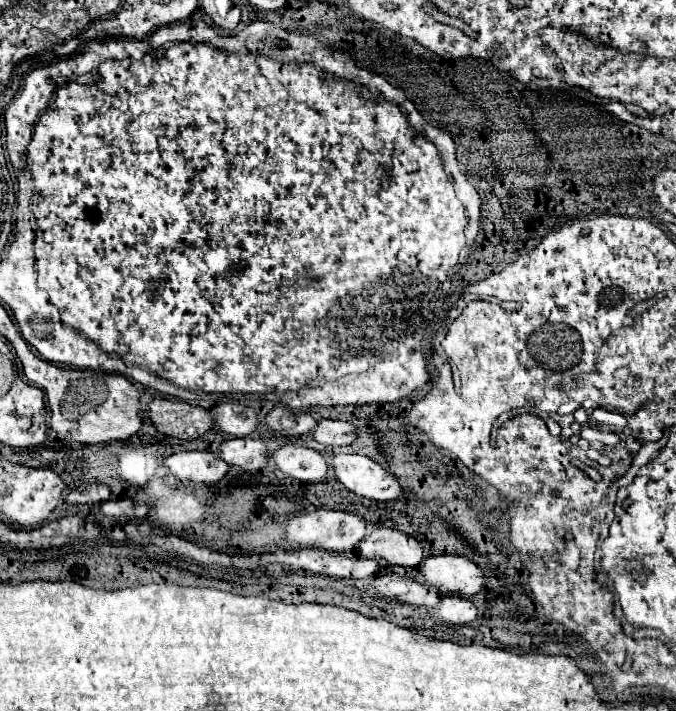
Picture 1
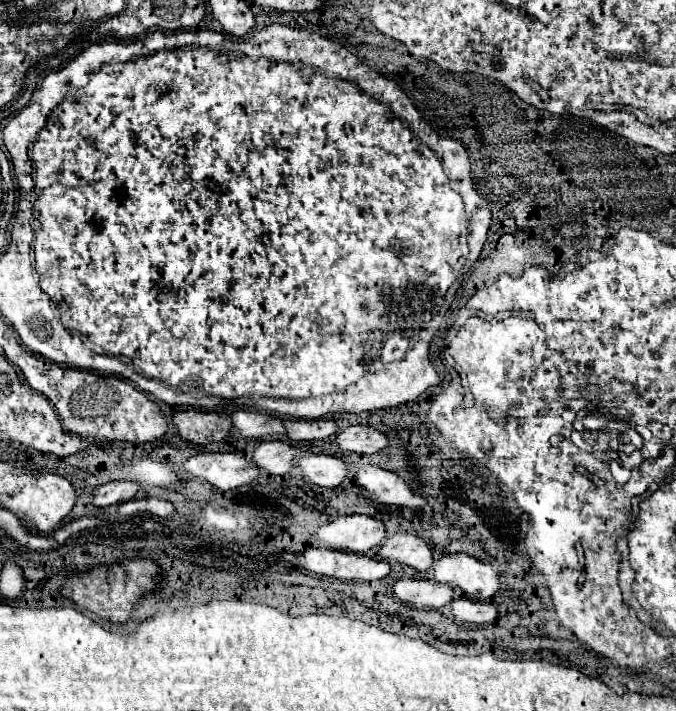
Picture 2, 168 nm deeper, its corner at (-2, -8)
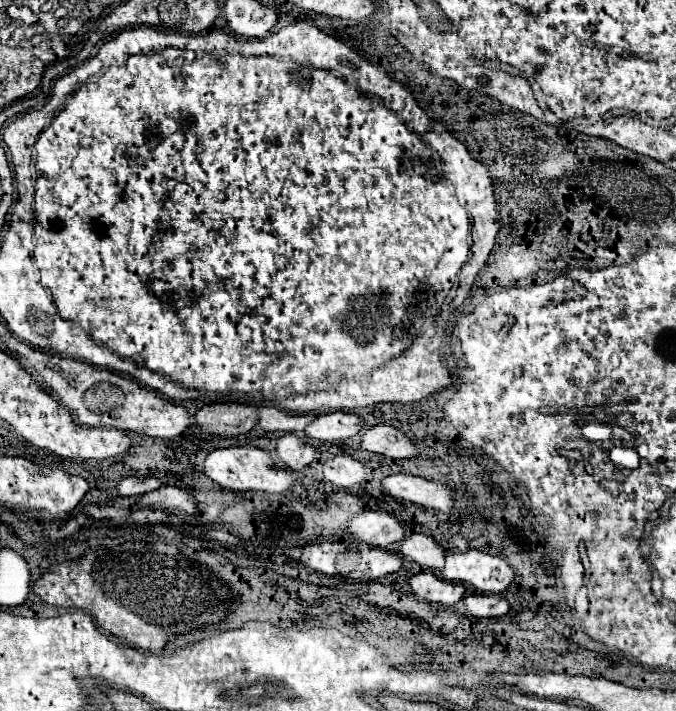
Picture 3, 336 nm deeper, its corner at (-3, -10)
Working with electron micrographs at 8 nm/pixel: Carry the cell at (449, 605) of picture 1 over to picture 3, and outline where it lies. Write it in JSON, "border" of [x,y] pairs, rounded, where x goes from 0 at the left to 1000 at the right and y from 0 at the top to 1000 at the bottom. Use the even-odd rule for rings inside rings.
{"border":[[[695,837],[686,842],[686,851],[689,851],[692,865],[698,865],[704,871],[743,868],[754,857],[751,845],[746,845],[734,837]]]}

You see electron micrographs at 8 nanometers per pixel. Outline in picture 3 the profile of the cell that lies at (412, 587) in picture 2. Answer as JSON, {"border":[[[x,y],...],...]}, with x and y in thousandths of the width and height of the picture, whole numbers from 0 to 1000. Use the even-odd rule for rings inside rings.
{"border":[[[618,806],[604,817],[609,834],[615,837],[615,842],[621,845],[633,845],[633,848],[651,848],[651,851],[675,851],[689,828],[680,820],[660,820],[657,814],[648,814],[639,806]]]}

